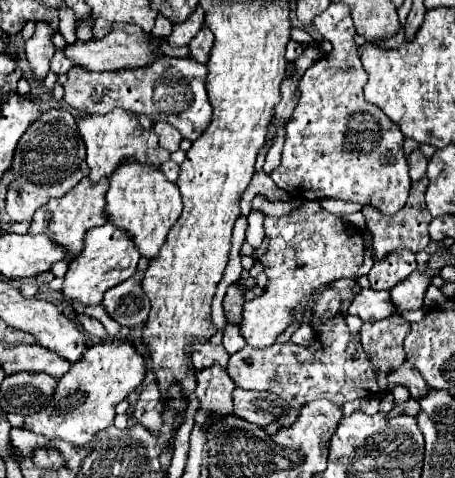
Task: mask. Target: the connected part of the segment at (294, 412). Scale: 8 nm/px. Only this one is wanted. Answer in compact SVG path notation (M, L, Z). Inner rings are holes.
M234 387L234 413L260 427L266 427L272 421L278 421L280 427L288 427L298 417L298 409L286 405L286 401L278 395L244 391L240 387Z

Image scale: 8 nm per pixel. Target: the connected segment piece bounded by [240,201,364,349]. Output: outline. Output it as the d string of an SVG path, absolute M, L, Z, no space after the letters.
M304 201L304 205L292 211L288 217L266 217L264 229L270 237L268 251L262 257L268 285L264 295L244 303L240 321L242 337L250 347L256 349L276 343L276 337L292 323L290 309L304 297L310 297L312 289L320 287L320 283L356 275L364 261L362 231L324 211L318 201Z

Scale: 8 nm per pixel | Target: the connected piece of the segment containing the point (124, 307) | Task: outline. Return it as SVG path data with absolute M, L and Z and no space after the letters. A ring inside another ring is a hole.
M136 273L134 277L126 279L122 285L110 289L102 299L106 313L122 327L136 327L144 323L148 317L150 303L140 283L142 283L142 275Z

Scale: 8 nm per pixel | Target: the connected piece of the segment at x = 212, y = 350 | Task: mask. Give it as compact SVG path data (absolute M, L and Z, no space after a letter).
M204 343L204 345L194 345L191 351L191 361L194 365L194 369L200 371L204 367L210 367L210 363L218 363L226 369L226 361L230 359L228 351L222 347L222 345L210 345L210 343Z

